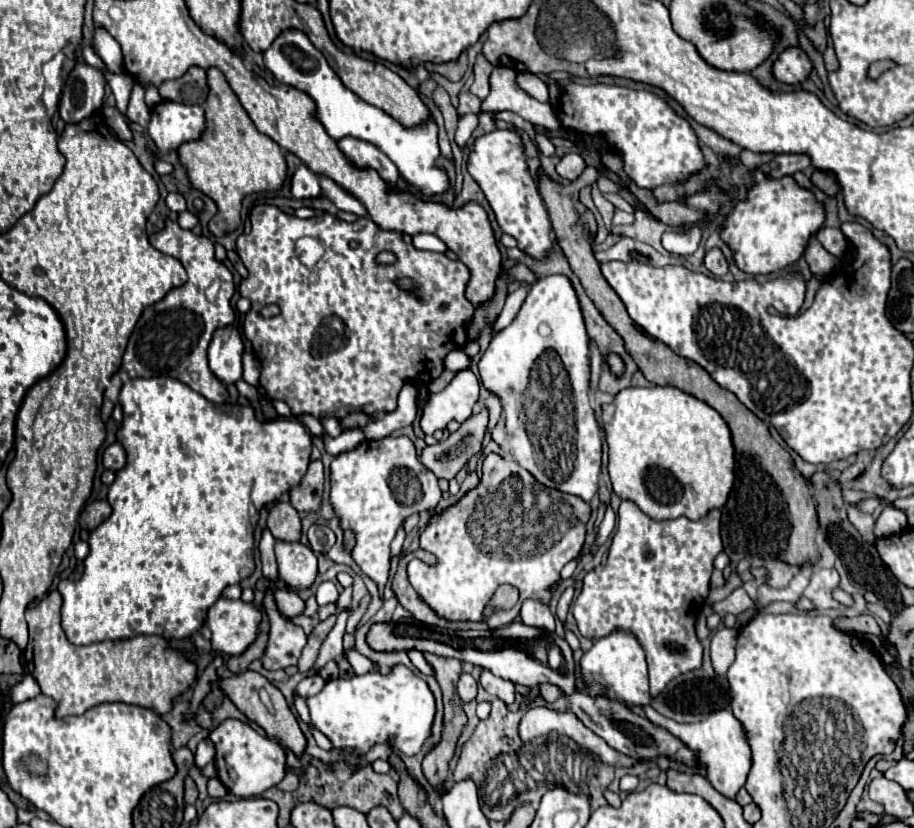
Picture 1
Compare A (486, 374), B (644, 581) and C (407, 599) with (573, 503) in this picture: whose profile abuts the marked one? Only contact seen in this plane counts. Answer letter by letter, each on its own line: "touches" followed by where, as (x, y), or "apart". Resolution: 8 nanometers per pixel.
A: touches (544, 484)
B: apart
C: touches (419, 595)

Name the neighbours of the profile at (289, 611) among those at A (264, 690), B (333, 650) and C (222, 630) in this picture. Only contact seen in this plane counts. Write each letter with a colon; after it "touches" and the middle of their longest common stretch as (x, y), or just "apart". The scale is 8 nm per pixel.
A: apart
B: apart
C: apart

